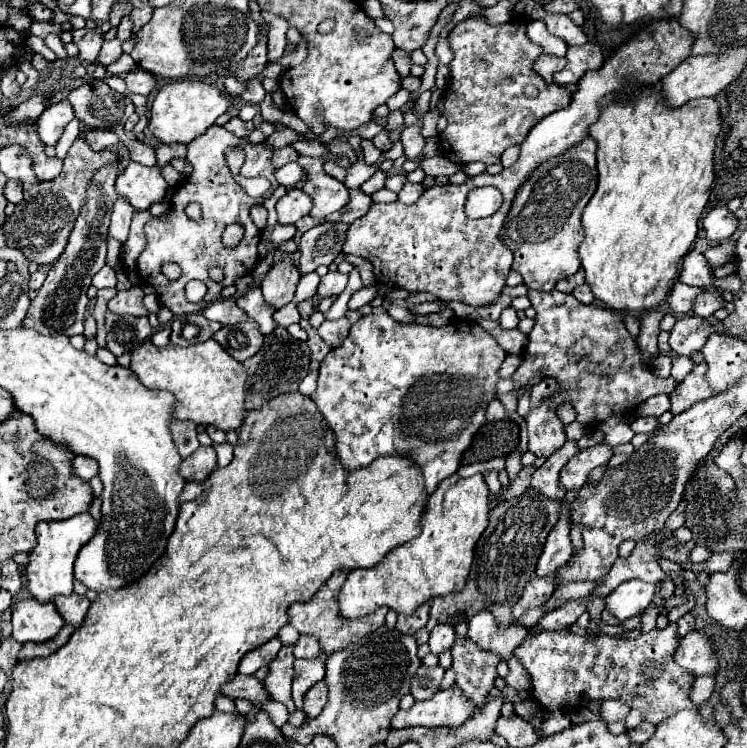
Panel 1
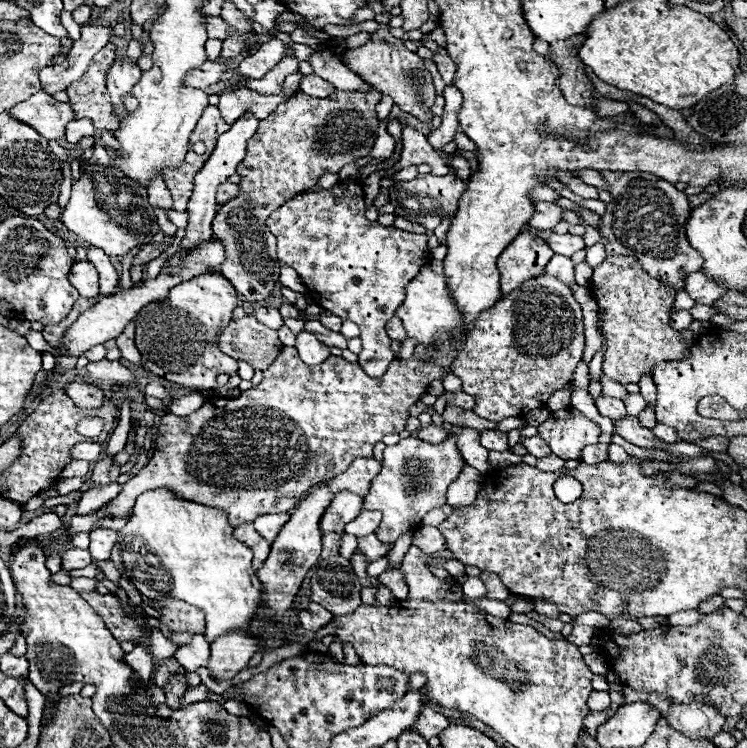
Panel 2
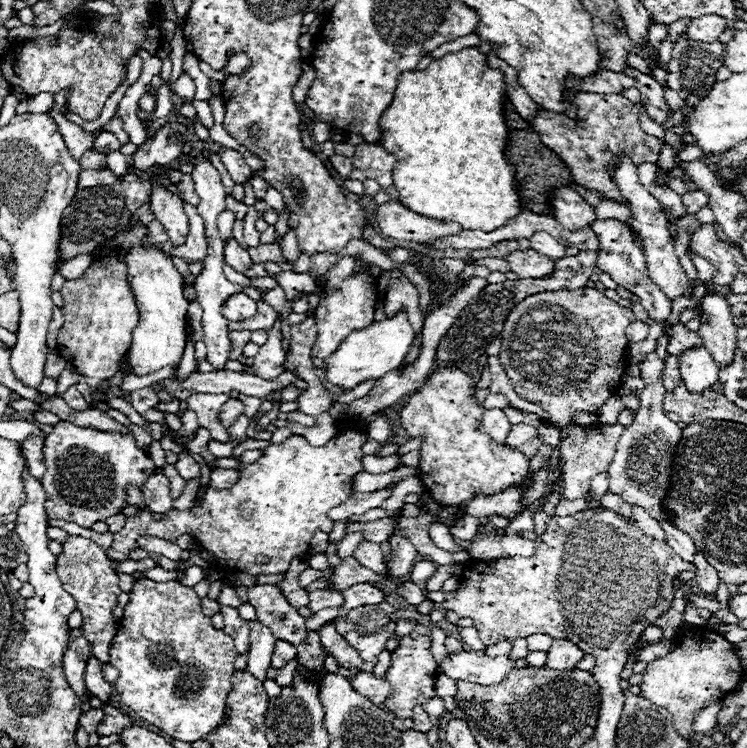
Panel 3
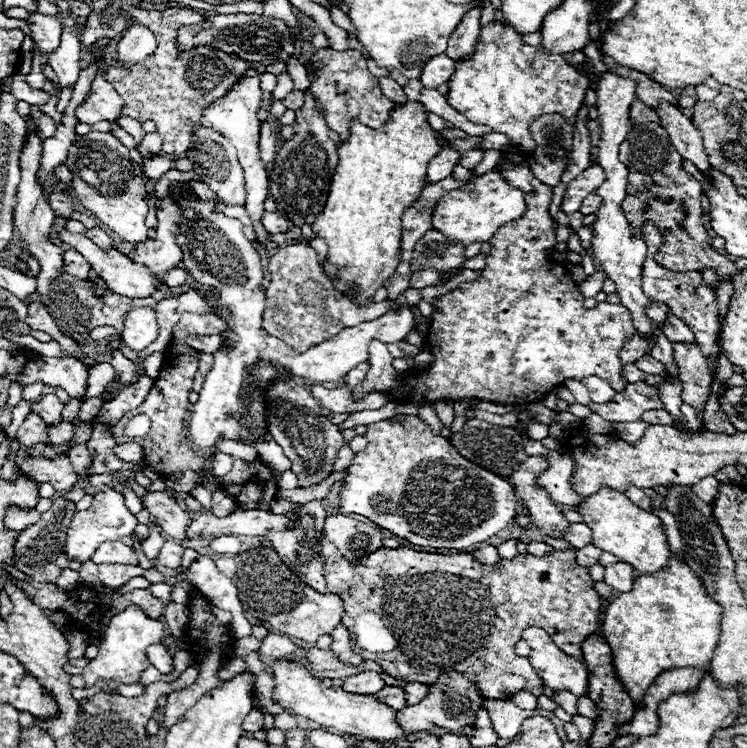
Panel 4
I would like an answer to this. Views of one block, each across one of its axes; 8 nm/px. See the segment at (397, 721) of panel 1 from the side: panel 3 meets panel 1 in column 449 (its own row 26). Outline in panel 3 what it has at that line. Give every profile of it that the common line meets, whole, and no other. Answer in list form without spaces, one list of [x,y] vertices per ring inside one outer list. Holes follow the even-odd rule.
[[[710,14],[706,18],[694,18],[686,30],[686,34],[700,42],[716,42],[718,36],[726,30],[728,22],[726,18],[720,18],[716,14]]]

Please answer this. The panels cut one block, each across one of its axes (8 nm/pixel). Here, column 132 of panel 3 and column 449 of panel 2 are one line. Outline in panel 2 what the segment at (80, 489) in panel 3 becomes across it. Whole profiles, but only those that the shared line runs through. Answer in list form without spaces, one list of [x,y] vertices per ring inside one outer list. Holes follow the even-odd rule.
[[[410,436],[394,446],[386,446],[382,472],[374,478],[370,494],[364,498],[366,510],[382,512],[376,536],[382,542],[394,544],[402,532],[418,528],[418,522],[422,522],[426,512],[446,504],[446,488],[458,478],[462,468],[464,460],[456,448],[456,436],[446,438],[442,444],[428,444]]]

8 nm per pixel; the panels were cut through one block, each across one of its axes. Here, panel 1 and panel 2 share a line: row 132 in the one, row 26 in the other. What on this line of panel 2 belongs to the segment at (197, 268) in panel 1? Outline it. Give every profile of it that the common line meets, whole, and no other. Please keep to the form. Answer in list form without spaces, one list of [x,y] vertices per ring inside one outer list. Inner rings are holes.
[[[206,16],[204,18],[204,24],[206,24],[206,32],[208,32],[208,38],[218,38],[218,40],[226,40],[232,30],[230,30],[230,24],[226,20],[222,20],[220,16]]]

